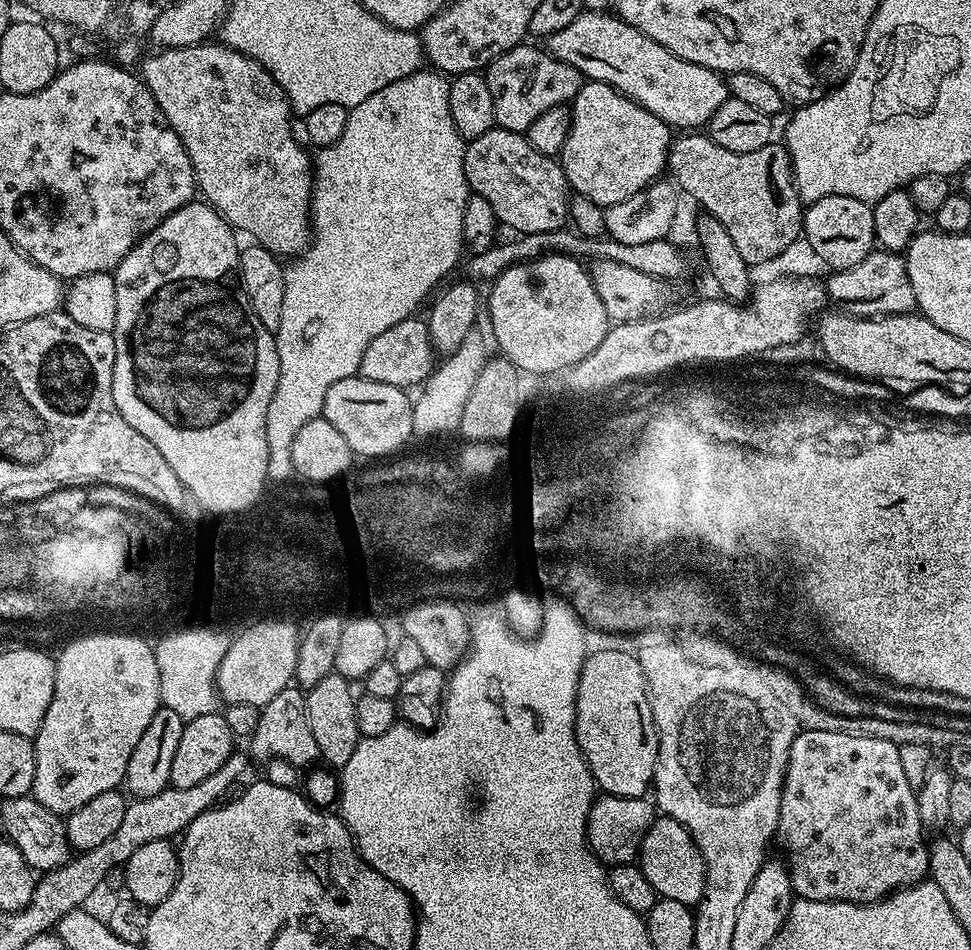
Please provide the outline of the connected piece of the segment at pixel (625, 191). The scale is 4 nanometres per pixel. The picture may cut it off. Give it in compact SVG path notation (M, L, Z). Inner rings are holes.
M588 80L584 85L582 85L582 87L578 90L578 94L575 98L573 98L570 107L572 109L570 130L568 131L568 137L564 143L563 150L560 151L558 159L560 162L560 167L564 169L564 177L568 180L568 187L573 193L575 193L575 195L590 198L590 202L594 202L595 204L599 204L601 206L617 204L618 202L622 202L626 198L630 198L634 194L641 192L643 188L648 187L649 184L653 183L653 181L659 177L656 175L658 175L660 171L662 173L665 171L668 163L668 148L671 146L674 139L674 132L670 125L664 122L662 118L658 118L652 114L650 110L646 110L643 106L641 106L641 104L634 102L628 96L623 96L623 94L620 93L620 91L614 86L603 84L597 80Z

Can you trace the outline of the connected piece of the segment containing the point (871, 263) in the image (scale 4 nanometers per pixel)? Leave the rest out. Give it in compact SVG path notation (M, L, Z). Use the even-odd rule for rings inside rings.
M873 250L858 262L858 266L842 268L831 273L832 277L826 281L826 293L829 301L837 300L845 304L847 311L854 316L897 316L912 312L916 308L914 286L910 286L910 274L906 270L906 259L901 253Z

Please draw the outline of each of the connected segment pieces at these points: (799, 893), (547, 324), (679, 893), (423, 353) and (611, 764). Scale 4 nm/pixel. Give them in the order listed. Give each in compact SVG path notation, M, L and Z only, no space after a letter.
M804 728L797 731L796 737L792 739L792 745L788 751L788 765L784 771L784 785L782 786L782 794L780 795L780 813L776 822L775 835L780 838L780 844L784 847L784 852L788 855L786 859L786 867L789 878L792 880L793 893L802 900L845 900L846 902L854 902L855 904L873 904L876 900L883 900L885 896L892 895L893 892L899 892L901 888L911 888L912 885L920 883L921 880L928 876L928 845L929 841L924 840L926 829L922 826L922 822L918 818L918 802L916 801L917 791L912 784L907 781L906 773L902 770L901 759L899 758L900 745L894 742L886 742L882 738L858 738L854 734L834 734L830 730L810 730Z
M545 254L543 256L539 256L536 260L525 260L523 264L511 264L511 266L509 266L501 276L498 276L495 280L491 281L490 288L492 288L492 293L490 293L489 296L486 296L486 316L488 312L488 320L490 323L492 323L493 337L491 336L491 339L494 341L494 344L494 339L496 339L497 346L501 348L499 351L502 353L502 356L512 362L513 366L519 368L522 373L532 373L539 378L545 378L545 376L550 375L551 372L560 372L560 374L567 373L568 368L574 367L576 363L582 362L584 358L594 353L594 350L598 349L599 343L602 342L604 338L606 338L606 334L610 327L610 321L608 319L608 315L606 314L606 306L602 306L602 298L598 298L598 290L594 290L594 282L592 281L591 271L589 271L585 265L583 268L583 266L580 264L583 263L581 263L581 261L575 256L565 256L563 254Z
M661 815L645 830L644 837L640 843L638 863L642 874L646 874L650 886L654 886L657 897L682 902L689 906L699 904L704 893L704 859L696 843L692 841L692 835L678 822L674 822L668 816Z
M423 319L400 320L397 324L389 323L363 345L358 372L370 382L386 382L386 386L412 390L415 384L427 381L431 377L434 371L432 356L434 357L434 349L427 323Z
M604 648L601 652L596 652L585 659L580 677L578 678L578 690L576 691L576 741L584 755L584 761L588 763L588 769L592 771L592 777L596 779L596 787L603 795L606 796L625 796L626 798L634 798L635 796L643 797L644 792L649 791L650 785L653 783L656 774L656 759L658 758L658 734L654 726L654 718L650 710L650 702L648 701L648 687L644 681L642 674L642 666L637 662L635 655L631 651L623 652L620 648Z

